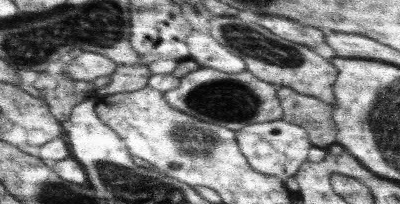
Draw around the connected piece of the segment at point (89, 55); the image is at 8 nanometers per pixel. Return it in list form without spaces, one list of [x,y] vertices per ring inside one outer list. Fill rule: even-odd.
[[[83,51],[77,56],[72,55],[69,64],[63,67],[62,72],[73,80],[94,81],[99,76],[111,75],[118,64],[106,56],[96,52]]]

